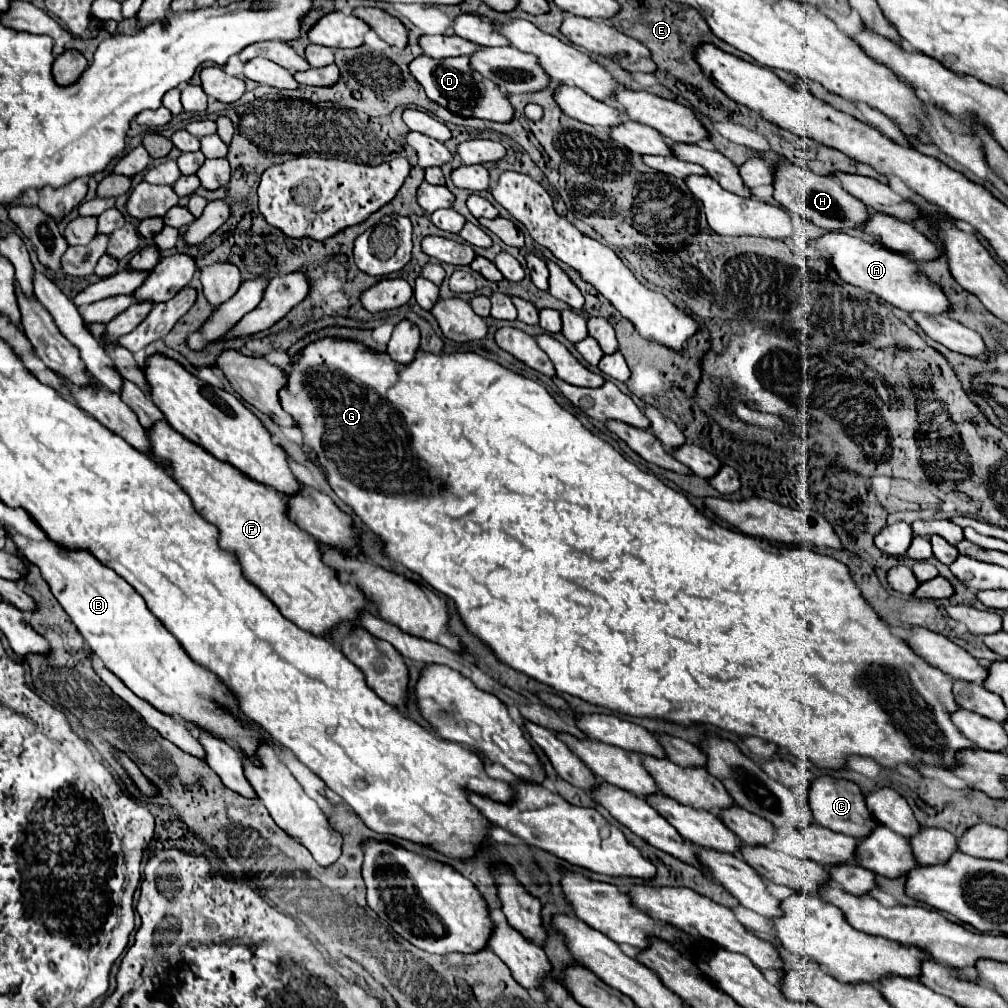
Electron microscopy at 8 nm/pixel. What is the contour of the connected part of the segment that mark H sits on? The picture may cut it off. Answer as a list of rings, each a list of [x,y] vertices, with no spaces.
[[[757,152],[757,156],[761,160],[767,160],[773,164],[773,168],[775,168],[773,198],[785,210],[789,210],[797,216],[803,216],[803,218],[811,220],[813,224],[817,224],[829,232],[845,230],[845,228],[857,228],[863,224],[863,220],[867,220],[867,206],[863,202],[859,202],[857,198],[853,198],[851,194],[847,194],[835,178],[819,176],[819,174],[813,174],[809,168],[795,166],[783,154],[775,154],[775,158],[771,158],[769,152]]]

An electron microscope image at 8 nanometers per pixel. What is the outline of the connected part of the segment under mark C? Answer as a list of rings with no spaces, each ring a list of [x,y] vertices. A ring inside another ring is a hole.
[[[823,774],[823,776],[811,780],[807,796],[809,796],[809,808],[815,816],[815,822],[833,832],[841,832],[841,834],[847,834],[853,838],[865,838],[871,832],[871,828],[877,824],[865,806],[865,798],[863,798],[861,790],[857,788],[857,784],[853,784],[849,780],[841,780],[841,778]]]

